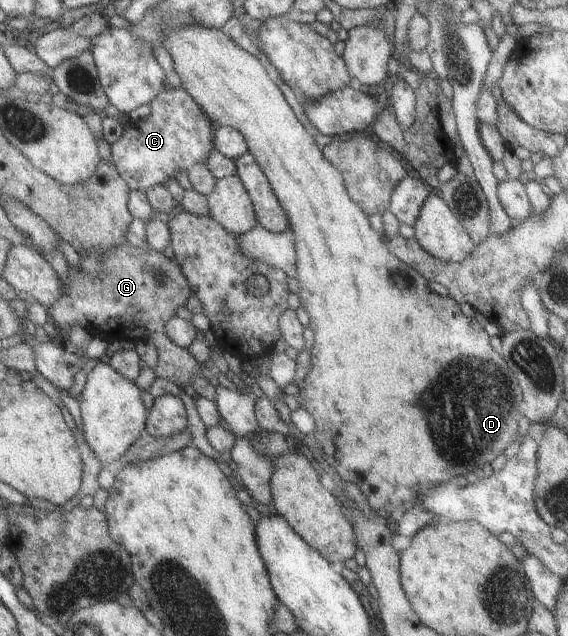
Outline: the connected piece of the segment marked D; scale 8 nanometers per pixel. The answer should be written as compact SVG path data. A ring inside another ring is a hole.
M183 24L177 28L165 30L163 46L173 60L173 68L179 74L182 89L200 106L200 109L211 120L214 127L229 126L239 131L245 138L248 152L255 158L263 174L267 176L271 190L275 192L281 208L287 212L287 220L291 224L293 240L295 240L295 254L297 254L297 280L299 282L299 298L302 308L310 316L310 327L314 332L314 342L311 349L311 369L307 372L306 378L302 380L301 392L296 394L299 406L309 412L314 419L315 429L310 435L314 436L323 448L326 462L335 468L335 472L341 476L343 482L353 482L367 498L372 510L378 517L388 523L394 523L391 516L398 506L404 504L405 510L419 507L417 496L425 488L431 488L435 484L447 484L456 482L458 476L465 476L469 472L476 472L483 468L486 463L491 463L497 456L504 454L503 451L511 442L520 439L518 421L523 418L522 402L523 390L517 384L517 378L511 372L510 365L505 362L502 355L489 344L489 335L477 321L467 318L461 311L460 304L457 304L449 296L433 292L429 288L429 281L405 264L402 260L395 258L387 250L383 235L379 234L371 225L369 218L358 204L351 200L347 194L344 180L338 168L335 168L328 160L325 160L321 148L315 139L303 127L297 119L295 112L285 99L283 92L270 78L265 66L253 54L238 46L227 34L219 28L203 28L197 24ZM415 304L427 304L433 308L433 324L419 324L419 310Z

